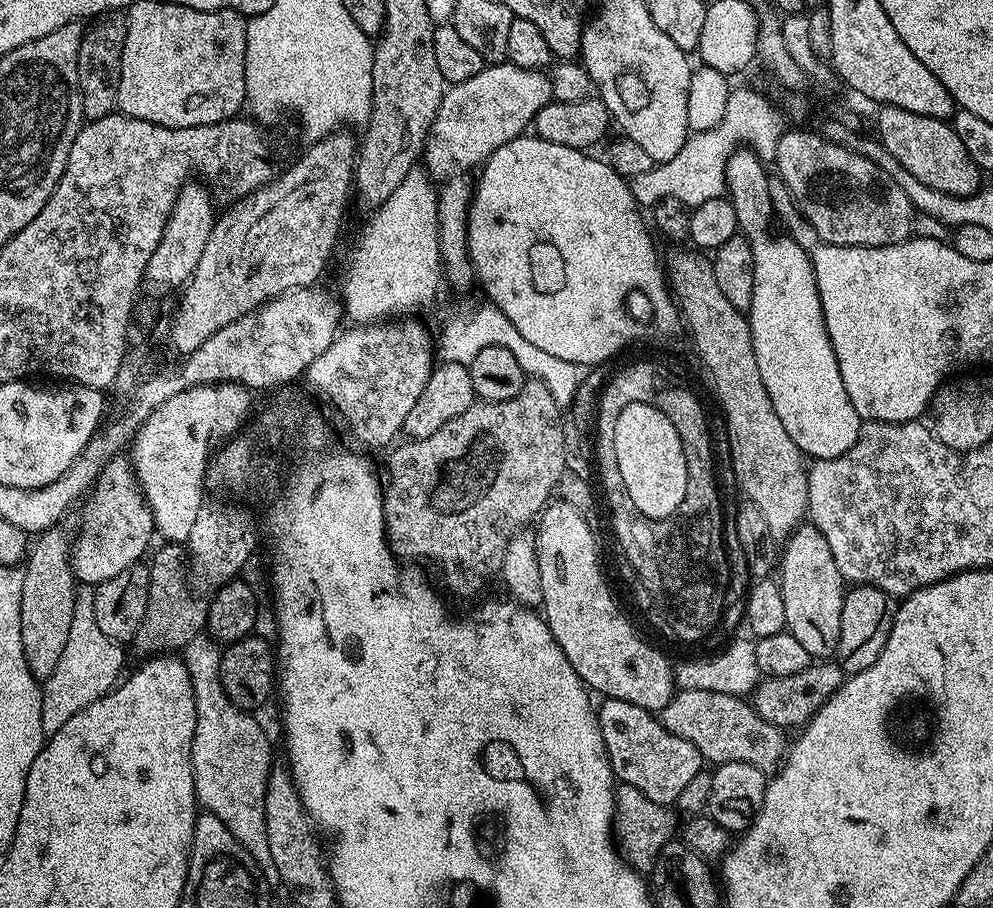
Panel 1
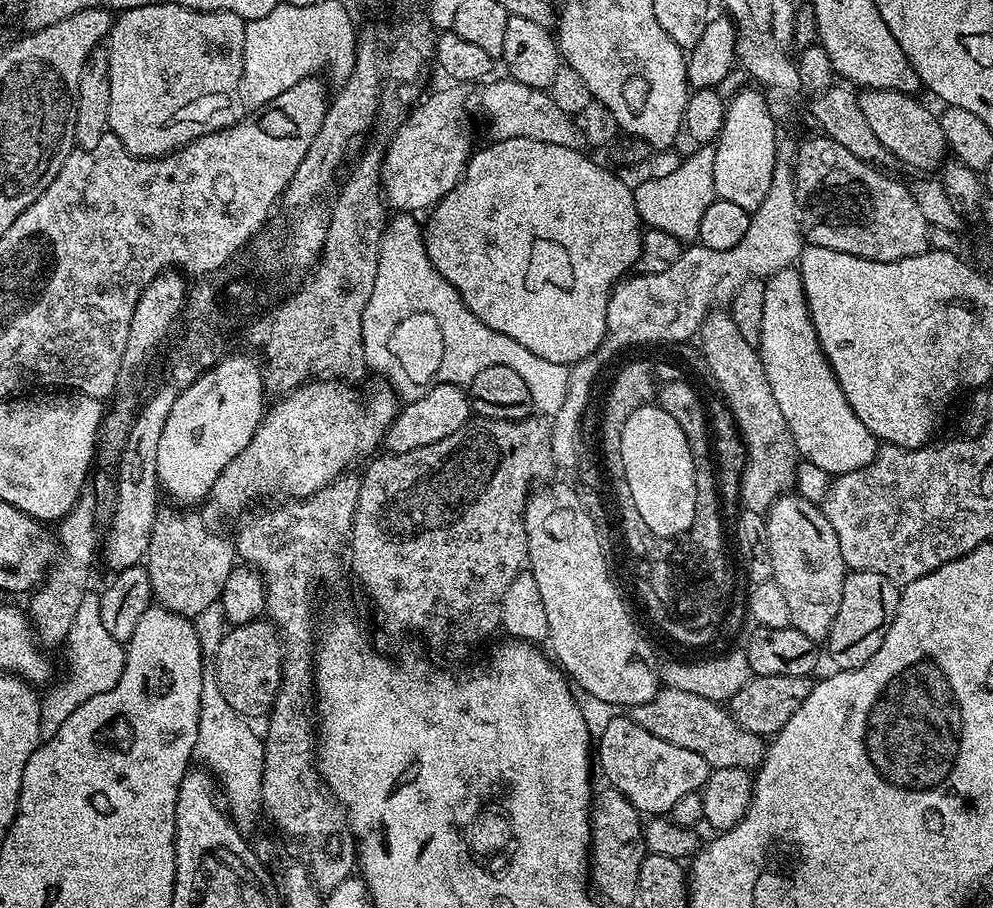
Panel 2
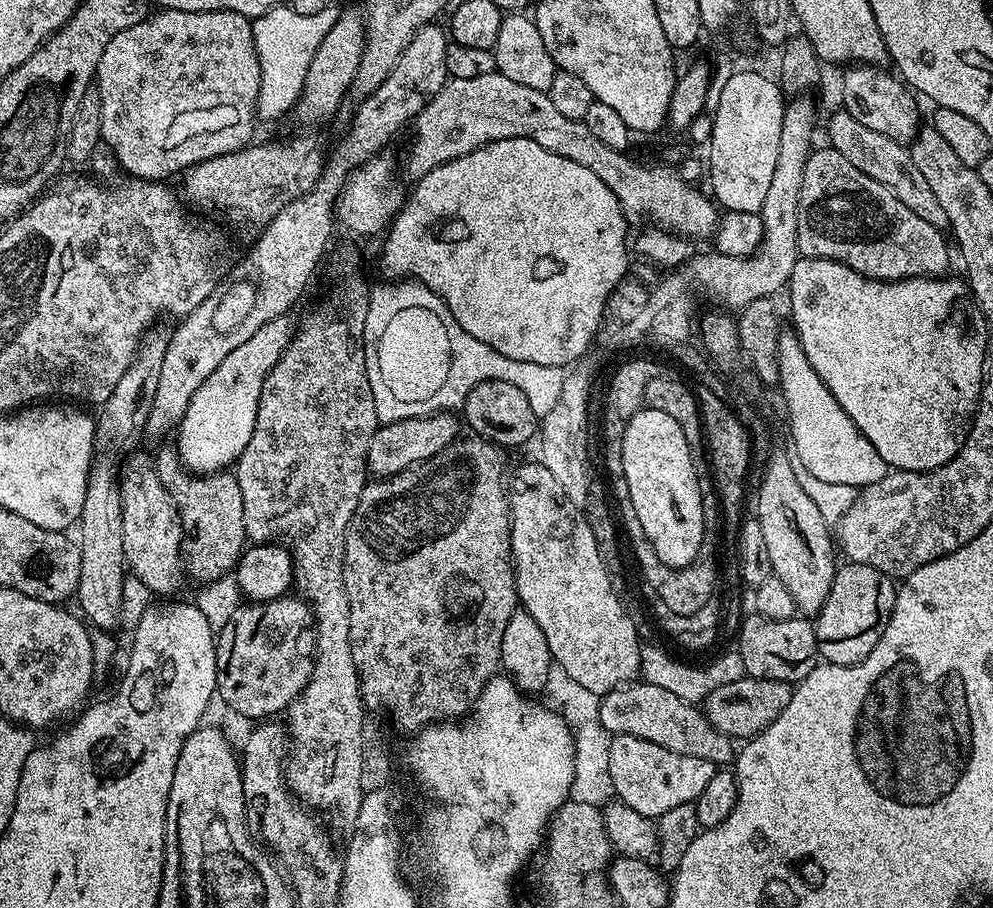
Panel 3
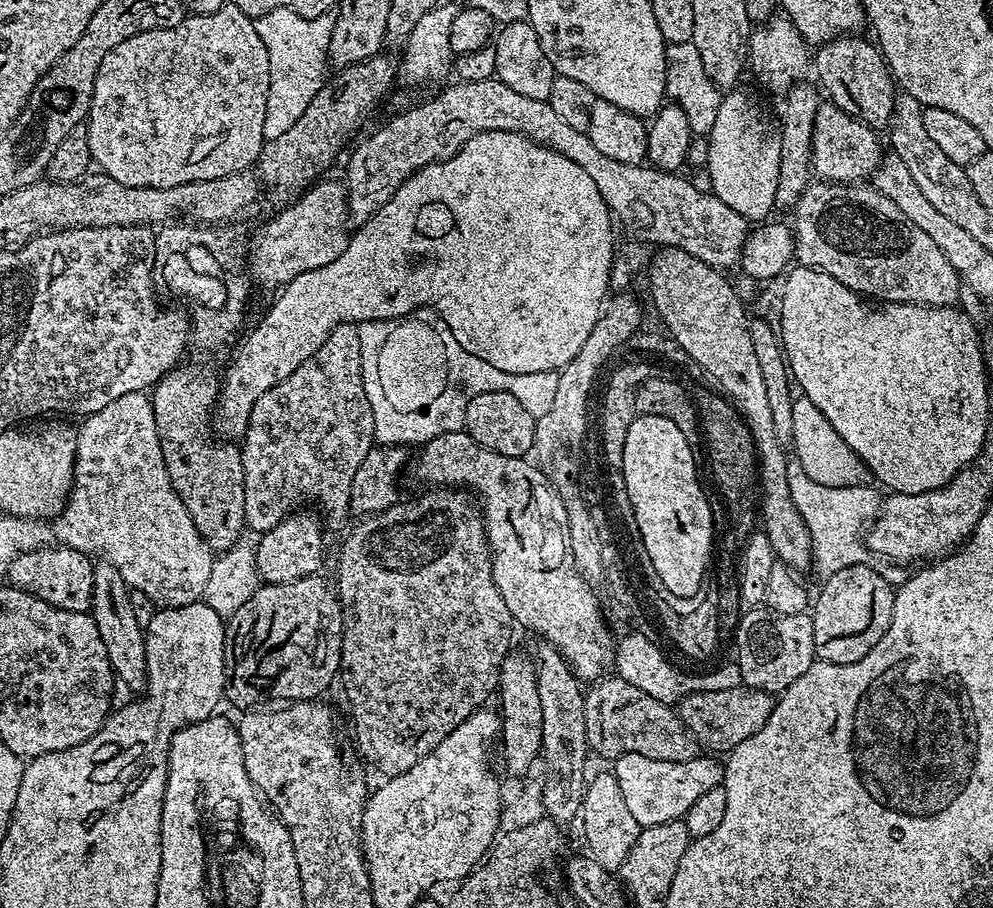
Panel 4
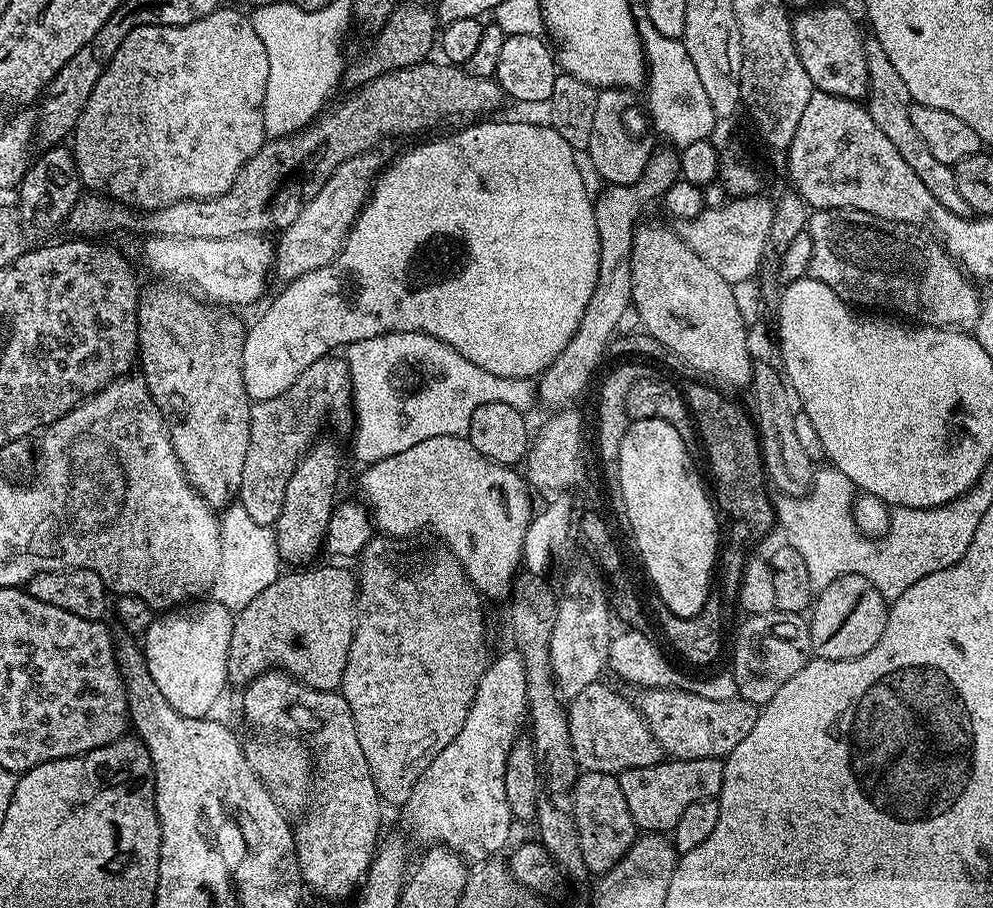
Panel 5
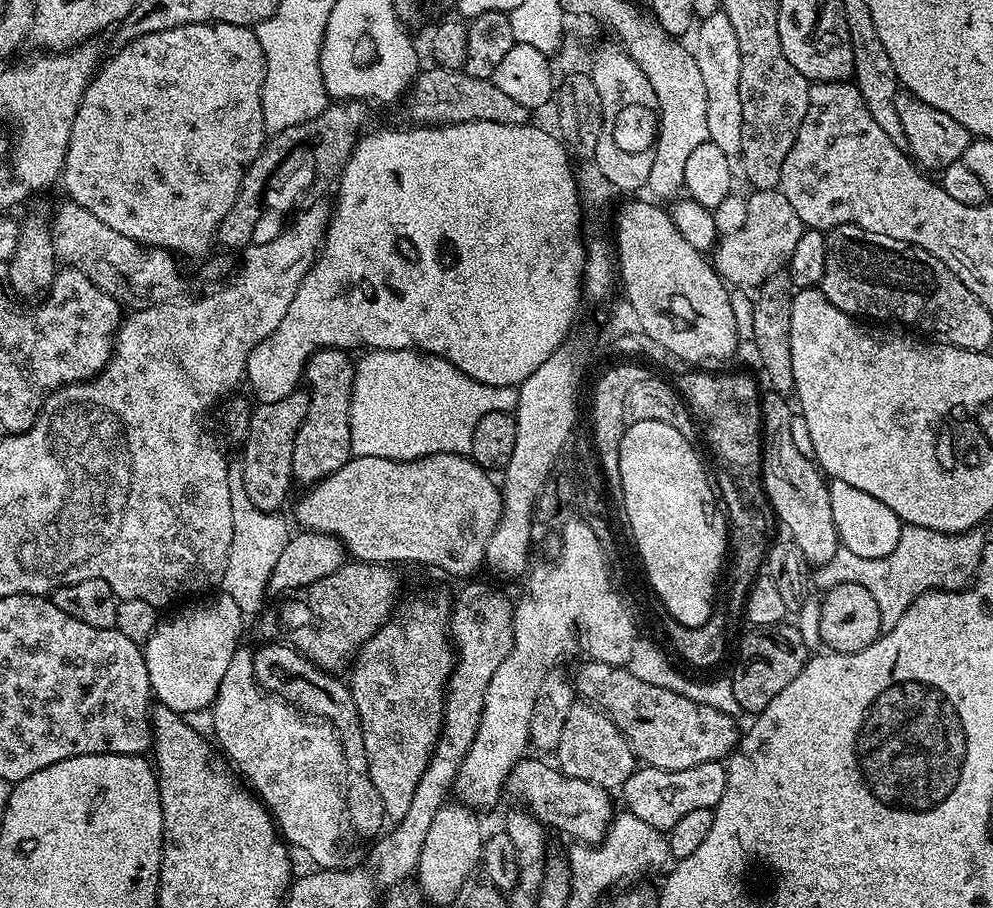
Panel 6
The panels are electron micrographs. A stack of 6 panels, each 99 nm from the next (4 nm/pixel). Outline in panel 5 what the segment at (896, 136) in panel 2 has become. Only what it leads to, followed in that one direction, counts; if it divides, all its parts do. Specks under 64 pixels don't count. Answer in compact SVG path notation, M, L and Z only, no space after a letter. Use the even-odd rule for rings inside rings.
M828 4L825 8L808 8L805 12L795 13L792 16L792 37L798 58L802 58L802 66L806 66L806 74L810 74L815 91L857 102L867 97L866 36L860 33L855 18L846 9Z

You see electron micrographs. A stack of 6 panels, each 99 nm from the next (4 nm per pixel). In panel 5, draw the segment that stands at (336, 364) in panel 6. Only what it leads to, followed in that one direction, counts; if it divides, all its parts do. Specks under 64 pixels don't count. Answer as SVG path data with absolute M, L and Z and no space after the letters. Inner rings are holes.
M317 439L316 443L301 456L294 474L290 474L290 482L286 482L286 498L282 498L282 510L275 522L276 549L280 551L281 561L296 566L299 560L308 560L324 546L324 535L332 517L332 510L338 503L336 483L340 480L340 452L332 440Z

